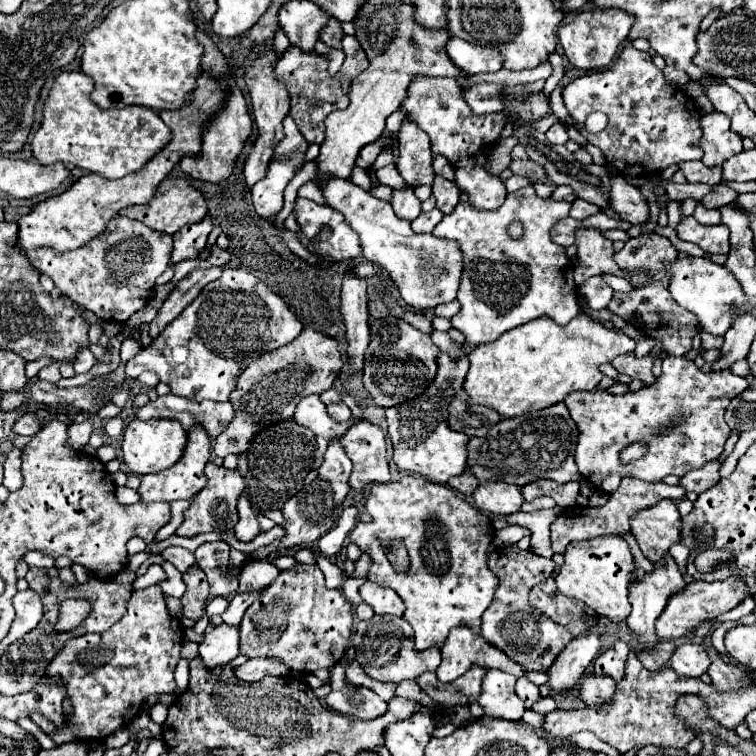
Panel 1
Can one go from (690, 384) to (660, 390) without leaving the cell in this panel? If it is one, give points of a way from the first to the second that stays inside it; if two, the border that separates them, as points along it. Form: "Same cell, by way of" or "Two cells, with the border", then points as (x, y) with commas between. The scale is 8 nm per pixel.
Same cell, by way of (675, 386)

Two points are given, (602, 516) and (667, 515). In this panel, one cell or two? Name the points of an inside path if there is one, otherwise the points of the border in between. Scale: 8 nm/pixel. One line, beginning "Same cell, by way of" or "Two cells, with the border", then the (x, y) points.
Two cells, with the border (630, 532), (628, 522), (631, 515), (634, 515), (637, 511), (652, 507), (661, 499), (672, 499), (676, 503)

